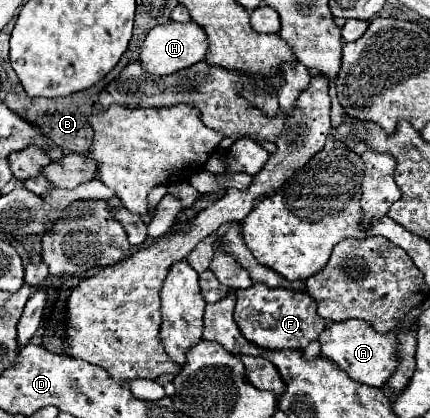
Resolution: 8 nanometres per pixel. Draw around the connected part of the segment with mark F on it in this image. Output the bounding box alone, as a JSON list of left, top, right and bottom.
[234,283,326,349]

